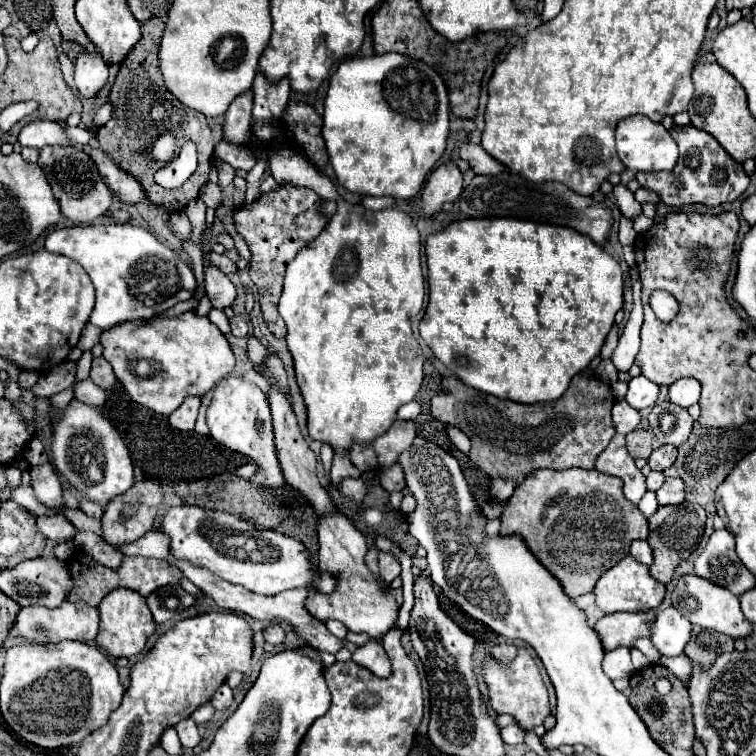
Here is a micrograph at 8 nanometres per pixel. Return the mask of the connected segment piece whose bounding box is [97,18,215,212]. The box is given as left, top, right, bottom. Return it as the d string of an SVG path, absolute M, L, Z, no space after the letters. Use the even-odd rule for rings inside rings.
M149 18L141 26L143 36L121 62L117 78L111 86L107 102L113 106L113 114L111 114L111 120L97 130L97 140L99 140L101 150L105 150L125 172L133 174L141 182L141 186L145 186L145 192L149 194L151 204L163 206L165 210L173 212L173 210L183 210L189 204L189 200L197 198L201 186L209 180L207 176L209 176L215 142L213 142L207 118L201 112L179 104L177 98L173 98L173 94L169 94L169 90L163 84L161 70L157 64L157 50L159 50L163 28L165 28L165 22L161 18ZM161 130L177 130L177 146L181 146L189 140L197 142L199 166L197 166L195 174L181 188L175 188L175 190L167 190L167 188L159 186L153 180L153 174L161 166L157 166L157 162L149 162L141 156L141 152L149 146L149 142L153 138L157 138L157 134L161 134Z

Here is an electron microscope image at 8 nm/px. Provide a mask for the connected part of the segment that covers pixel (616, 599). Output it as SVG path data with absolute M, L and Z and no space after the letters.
M631 556L609 568L595 584L593 594L595 594L595 604L605 612L605 614L615 614L615 612L647 612L653 610L661 604L665 596L665 586L655 582L651 574L647 574L649 568L641 566L635 562Z

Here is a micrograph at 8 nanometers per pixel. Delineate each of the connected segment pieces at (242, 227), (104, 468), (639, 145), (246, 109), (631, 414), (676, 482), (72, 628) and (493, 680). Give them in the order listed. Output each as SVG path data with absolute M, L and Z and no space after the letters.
M287 184L287 186L281 186L277 192L257 198L247 208L241 208L233 218L237 232L243 236L243 240L247 242L251 250L249 272L259 294L263 320L267 328L273 332L273 336L277 338L283 338L287 334L285 322L277 312L285 268L299 250L303 250L309 242L313 242L319 236L319 232L327 224L327 218L321 214L319 204L321 204L321 196L317 196L313 190L295 188Z
M71 400L65 416L53 428L53 460L71 486L87 500L107 504L133 486L133 462L117 428L93 406Z
M629 116L617 124L617 152L625 168L635 172L659 172L659 170L673 170L677 162L677 144L671 134L657 122L645 116Z
M251 90L239 94L231 102L231 106L225 114L225 124L223 124L225 138L231 144L241 144L247 138L249 126L251 126L251 106L253 106L253 92Z
M617 400L615 406L613 406L613 410L611 410L611 414L613 414L615 430L619 434L633 432L639 426L639 422L641 422L641 412L635 410L635 408L631 408L625 400Z
M667 478L655 492L659 504L681 504L685 500L685 486L681 478Z
M65 600L61 606L49 610L41 606L27 606L21 608L15 622L15 632L33 644L59 644L63 640L77 640L91 644L99 630L99 610L85 604L85 602L71 602Z
M519 648L517 658L511 664L501 664L495 658L487 656L485 668L483 668L483 678L489 688L489 702L491 702L493 710L497 714L515 716L523 730L531 730L531 728L543 724L543 720L551 714L547 688L545 688L543 678L535 666L535 660L531 658L527 648Z

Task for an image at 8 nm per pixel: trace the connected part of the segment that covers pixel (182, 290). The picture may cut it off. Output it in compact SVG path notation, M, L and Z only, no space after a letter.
M93 224L93 226L75 226L75 228L61 228L49 232L45 238L45 248L49 252L67 256L79 262L85 272L89 274L95 286L95 308L91 312L89 322L109 330L121 322L137 320L137 318L153 318L157 312L165 312L165 308L175 306L177 302L185 302L195 294L195 276L189 266L179 260L179 256L157 242L145 228L133 224Z

